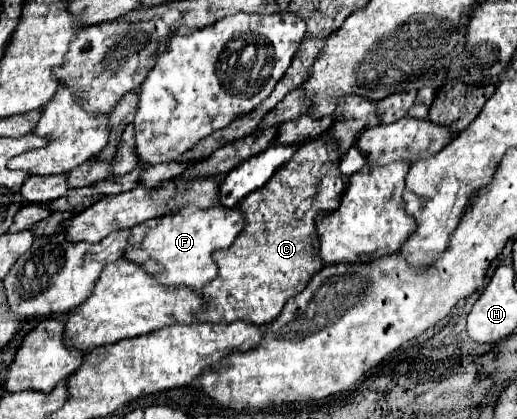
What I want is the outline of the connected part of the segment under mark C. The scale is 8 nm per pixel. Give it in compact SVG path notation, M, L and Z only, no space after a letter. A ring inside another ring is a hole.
M341 96L337 100L335 124L325 132L327 140L315 138L305 142L263 188L241 200L239 210L245 214L247 226L229 248L213 252L219 274L201 288L203 296L209 300L209 308L197 316L199 322L231 324L235 320L245 320L269 324L281 314L283 304L307 286L311 276L323 268L315 218L317 214L337 210L347 190L349 180L339 170L341 156L357 144L361 130L377 124L381 124L377 102L365 100L363 96ZM321 150L325 150L327 162L321 162Z

